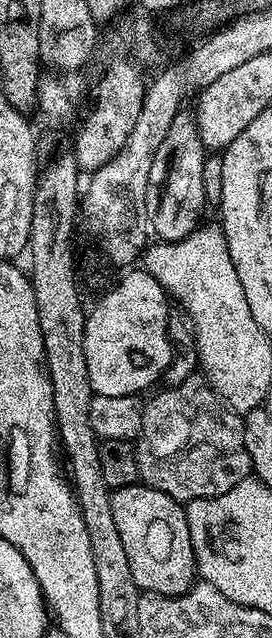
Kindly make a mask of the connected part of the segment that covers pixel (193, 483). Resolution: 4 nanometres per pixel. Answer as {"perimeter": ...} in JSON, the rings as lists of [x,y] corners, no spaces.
{"perimeter":[[[193,374],[186,382],[173,384],[163,389],[151,401],[144,405],[144,421],[142,431],[136,437],[136,457],[140,480],[154,490],[162,490],[170,498],[187,502],[203,496],[226,494],[238,482],[249,479],[253,475],[252,459],[246,450],[244,437],[244,421],[241,413],[233,412],[227,407],[220,395],[208,385],[202,374]]]}

